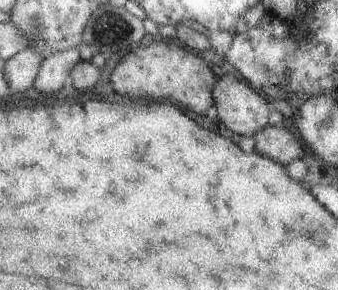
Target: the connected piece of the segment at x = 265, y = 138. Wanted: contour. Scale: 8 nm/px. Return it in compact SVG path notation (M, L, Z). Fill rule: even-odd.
M279 124L266 125L253 134L254 152L286 165L296 158L307 155L301 140L296 140L286 128Z

